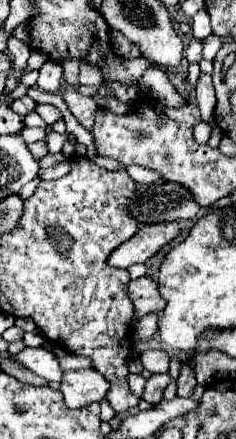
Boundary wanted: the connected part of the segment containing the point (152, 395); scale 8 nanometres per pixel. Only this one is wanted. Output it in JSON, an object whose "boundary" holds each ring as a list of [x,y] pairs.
{"boundary":[[[162,372],[162,374],[152,374],[146,382],[146,388],[144,388],[144,394],[142,394],[142,400],[146,400],[148,404],[158,404],[162,400],[162,394],[164,394],[164,388],[172,382],[170,374],[168,372]]]}

